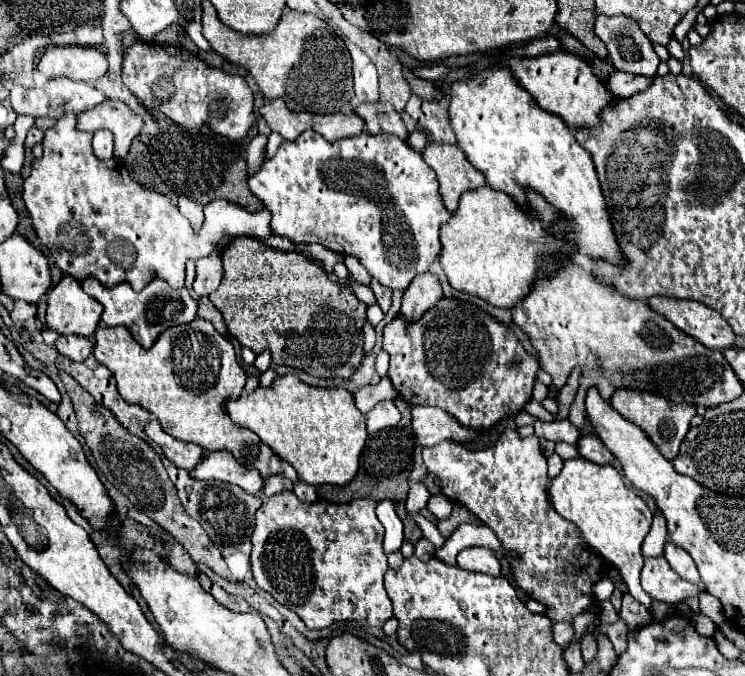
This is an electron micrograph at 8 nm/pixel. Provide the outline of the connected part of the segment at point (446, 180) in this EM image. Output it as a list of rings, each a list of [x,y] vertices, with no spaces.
[[[426,145],[422,153],[424,161],[436,171],[440,183],[440,195],[450,213],[456,211],[458,199],[464,191],[486,185],[486,177],[466,159],[456,145]]]

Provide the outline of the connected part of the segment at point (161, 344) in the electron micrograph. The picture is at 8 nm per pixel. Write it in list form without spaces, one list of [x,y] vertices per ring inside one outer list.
[[[196,319],[184,325],[182,333],[166,329],[150,349],[142,349],[126,327],[98,327],[94,357],[112,371],[124,401],[154,413],[162,429],[172,437],[196,443],[204,451],[226,449],[240,465],[258,469],[264,477],[284,475],[296,483],[296,469],[288,461],[264,445],[256,433],[236,425],[226,415],[224,405],[242,393],[246,371],[240,367],[230,339],[222,337],[212,323]]]

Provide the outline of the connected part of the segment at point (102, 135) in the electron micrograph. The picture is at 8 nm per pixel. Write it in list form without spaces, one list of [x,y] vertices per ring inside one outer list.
[[[96,131],[94,133],[94,155],[98,159],[112,159],[114,157],[114,135],[110,131]]]

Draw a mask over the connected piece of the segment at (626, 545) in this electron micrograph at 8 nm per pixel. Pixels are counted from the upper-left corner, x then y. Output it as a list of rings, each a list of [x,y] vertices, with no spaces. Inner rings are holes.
[[[584,457],[564,461],[560,475],[552,481],[550,495],[554,509],[580,529],[590,547],[618,567],[630,595],[650,609],[652,599],[640,585],[640,569],[644,563],[642,543],[652,525],[652,511],[648,509],[646,501],[626,487],[622,475],[612,465],[596,465]]]

